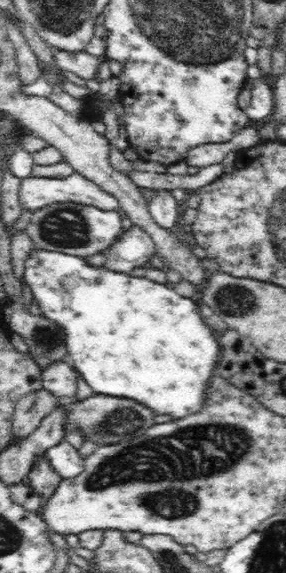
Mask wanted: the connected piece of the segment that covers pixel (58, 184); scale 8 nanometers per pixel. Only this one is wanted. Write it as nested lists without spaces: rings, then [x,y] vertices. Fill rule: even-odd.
[[[78,172],[63,178],[25,177],[20,182],[18,200],[31,211],[54,202],[77,202],[115,211],[120,207],[115,196]]]

